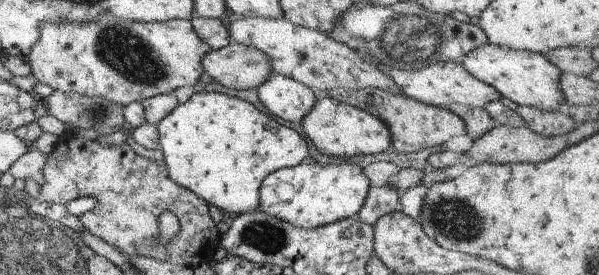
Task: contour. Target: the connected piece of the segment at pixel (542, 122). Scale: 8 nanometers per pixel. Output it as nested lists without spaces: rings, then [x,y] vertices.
[[[518,106],[516,112],[524,119],[525,126],[542,136],[561,136],[577,126],[569,115],[560,111],[546,112],[531,106]]]

